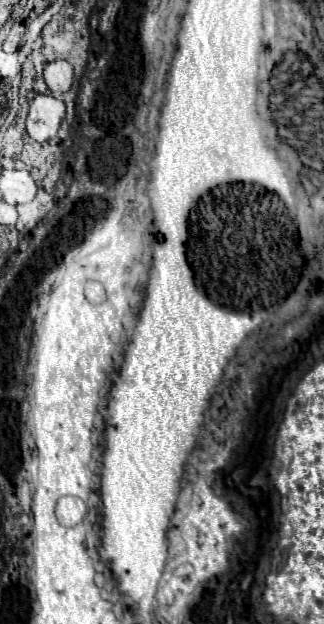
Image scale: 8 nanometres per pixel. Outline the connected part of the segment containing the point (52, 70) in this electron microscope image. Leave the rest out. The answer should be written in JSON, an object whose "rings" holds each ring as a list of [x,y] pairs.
{"rings":[[[54,60],[44,66],[44,82],[52,90],[54,96],[60,96],[62,92],[70,90],[74,82],[72,66],[66,60]]]}

